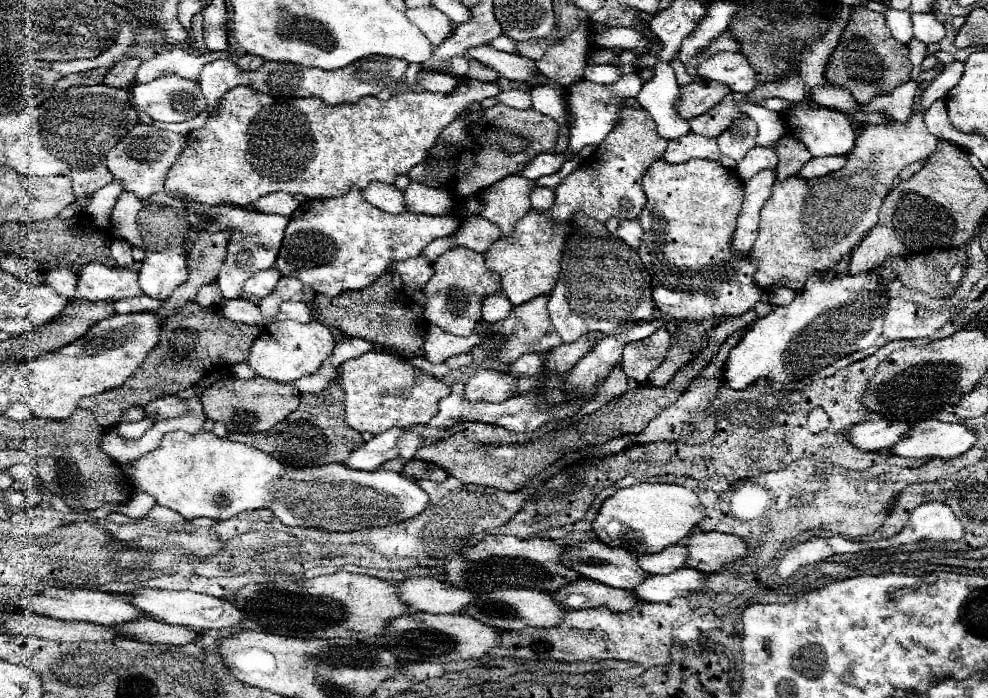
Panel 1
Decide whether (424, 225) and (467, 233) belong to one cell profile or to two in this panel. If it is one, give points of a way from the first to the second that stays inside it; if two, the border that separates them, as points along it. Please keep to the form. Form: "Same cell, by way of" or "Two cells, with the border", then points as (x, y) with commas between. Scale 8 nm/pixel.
Two cells, with the border (421, 255), (422, 250), (434, 240), (451, 236), (454, 232), (457, 232), (462, 222)

